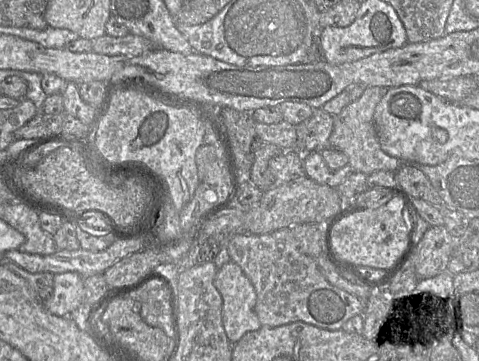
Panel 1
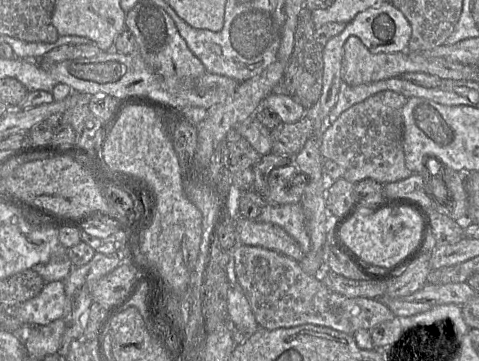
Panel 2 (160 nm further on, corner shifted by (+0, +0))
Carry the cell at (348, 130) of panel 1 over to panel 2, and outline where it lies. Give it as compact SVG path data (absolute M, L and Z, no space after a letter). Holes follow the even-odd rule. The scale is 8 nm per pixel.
M383 91L344 111L327 128L320 139L319 149L323 160L329 159L337 163L342 169L343 178L353 184L369 178L384 185L411 176L413 172L406 166L403 150L404 120L402 111L407 100L408 98L397 92Z

